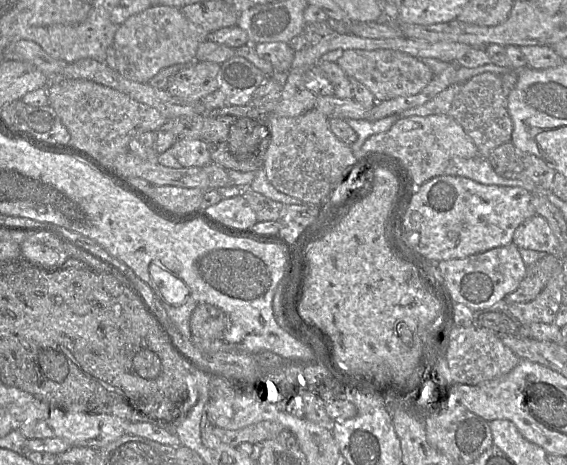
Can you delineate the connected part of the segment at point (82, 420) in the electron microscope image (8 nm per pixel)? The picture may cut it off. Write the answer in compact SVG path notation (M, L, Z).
M52 407L47 418L30 425L22 425L20 433L26 439L61 438L72 447L90 447L100 449L125 434L123 419L106 413L71 412L61 408Z

